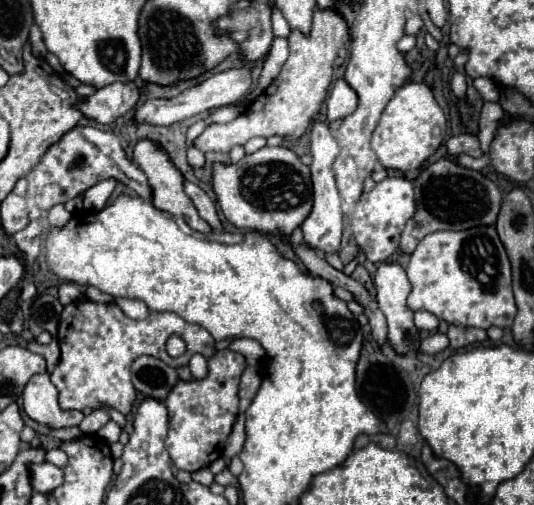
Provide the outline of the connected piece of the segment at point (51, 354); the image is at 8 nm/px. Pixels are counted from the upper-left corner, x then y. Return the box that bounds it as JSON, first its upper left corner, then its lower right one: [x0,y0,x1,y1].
[28,338,60,372]

